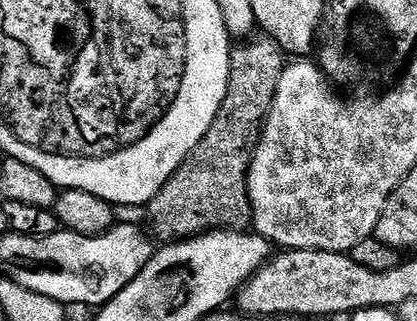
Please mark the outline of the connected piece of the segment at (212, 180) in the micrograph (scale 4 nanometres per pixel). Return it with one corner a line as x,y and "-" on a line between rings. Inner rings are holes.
256,35
247,43
237,44
233,48
226,99
222,99
222,107
210,131
206,131
198,147
190,151
190,155
180,164
178,171
174,171
172,178
160,188
158,195
154,195
154,199
146,206
148,217
152,220
151,232
157,238
160,236
161,242
186,241
189,237
200,237
216,229
244,231
251,226
252,208
248,198
248,172
264,130
264,121
267,120
270,107
274,103
274,95
278,91
278,79
282,79
285,64
286,54
282,51
282,47
278,47
273,37

